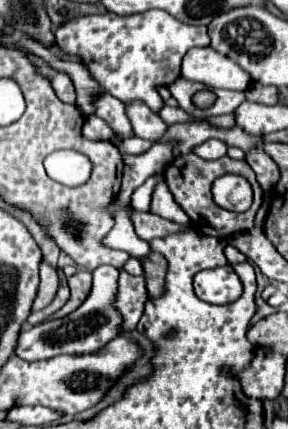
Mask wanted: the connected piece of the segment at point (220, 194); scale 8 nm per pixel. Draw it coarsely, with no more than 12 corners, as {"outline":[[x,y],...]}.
{"outline":[[236,174],[218,178],[214,202],[232,212],[252,204],[252,188]]}

